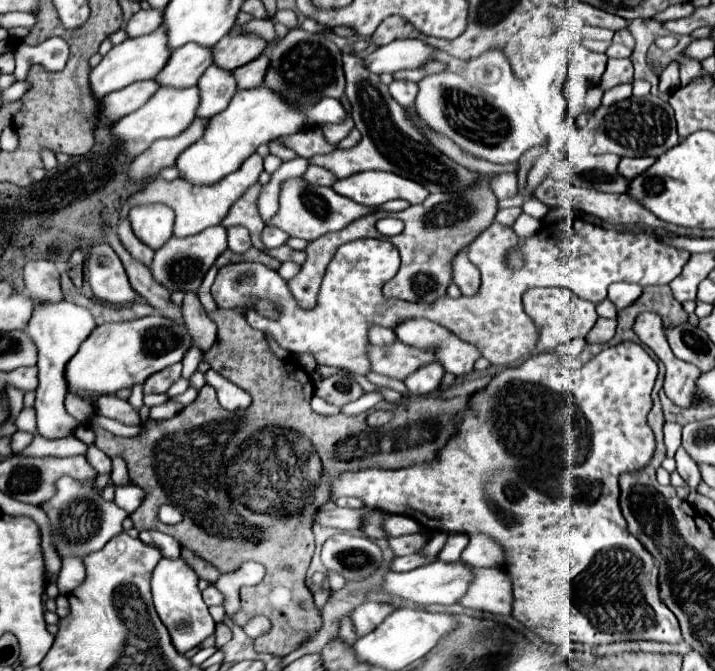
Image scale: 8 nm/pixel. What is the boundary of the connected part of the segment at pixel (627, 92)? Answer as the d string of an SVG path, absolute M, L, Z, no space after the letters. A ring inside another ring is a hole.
M619 84L619 86L615 86L615 88L611 88L611 90L607 90L605 94L603 94L603 104L605 106L611 106L611 104L615 104L615 102L619 102L619 100L625 100L625 98L631 98L631 84Z

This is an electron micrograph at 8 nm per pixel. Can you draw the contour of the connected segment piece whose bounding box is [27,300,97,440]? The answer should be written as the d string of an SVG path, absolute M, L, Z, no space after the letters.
M65 300L59 304L37 304L35 302L33 316L27 324L27 334L31 336L31 340L35 342L39 350L39 362L37 362L39 388L37 388L35 408L37 408L37 430L47 440L65 438L79 426L79 422L73 416L69 416L63 406L63 398L67 394L65 366L75 356L81 342L95 330L95 326L97 326L95 318L83 306L77 306Z

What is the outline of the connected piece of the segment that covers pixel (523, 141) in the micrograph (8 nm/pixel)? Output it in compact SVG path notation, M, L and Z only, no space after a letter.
M501 48L487 50L475 60L451 58L441 50L434 56L447 64L447 70L423 78L415 100L415 110L429 128L453 140L463 152L493 164L517 162L525 150L545 142L537 122L537 108L529 104L523 82L513 74Z

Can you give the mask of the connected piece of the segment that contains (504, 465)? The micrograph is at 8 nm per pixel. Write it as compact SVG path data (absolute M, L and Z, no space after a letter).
M623 342L603 350L601 354L595 356L595 360L585 364L581 370L569 370L567 366L563 366L561 356L557 354L537 354L525 360L517 368L505 368L487 384L487 388L479 390L479 396L475 396L475 404L471 404L467 410L467 416L459 420L457 434L451 436L451 440L437 452L437 458L433 462L413 464L397 470L371 468L361 472L345 472L343 476L339 476L339 480L333 480L331 498L337 500L339 496L357 496L369 508L377 508L391 514L411 512L411 516L429 530L449 530L449 532L467 532L467 534L483 532L493 536L507 552L505 570L511 574L513 596L515 596L513 616L547 642L553 642L557 646L565 642L609 644L615 640L659 640L671 644L679 642L681 640L679 622L659 598L659 580L657 580L659 570L655 566L655 560L643 548L643 544L629 534L627 522L619 508L619 476L623 472L639 472L649 464L649 460L655 454L655 438L651 438L651 428L647 424L647 414L653 406L651 390L655 386L655 378L657 378L657 362L635 342Z

